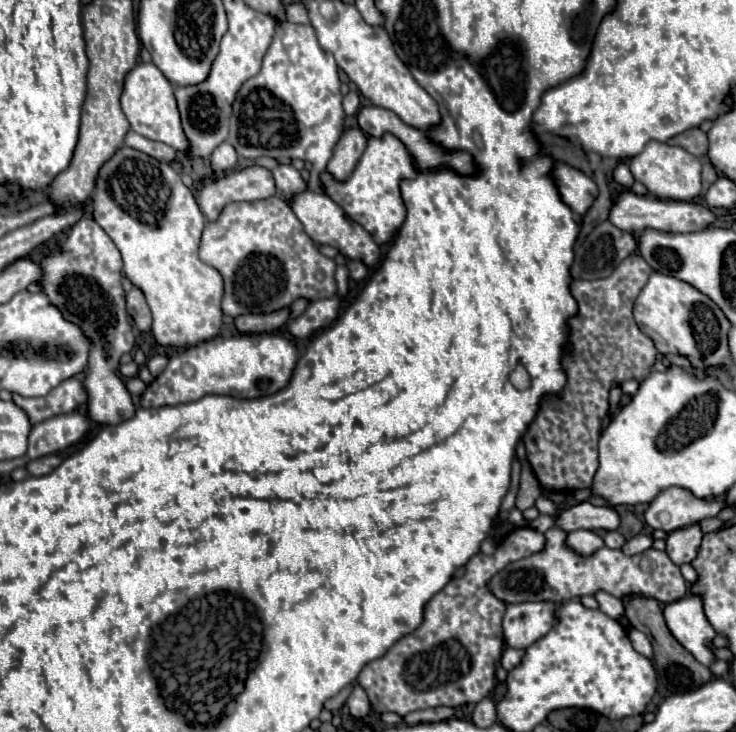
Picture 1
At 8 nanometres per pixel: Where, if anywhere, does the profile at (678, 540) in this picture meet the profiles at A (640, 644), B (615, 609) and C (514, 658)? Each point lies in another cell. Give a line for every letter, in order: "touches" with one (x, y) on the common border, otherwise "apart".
A: apart
B: apart
C: apart

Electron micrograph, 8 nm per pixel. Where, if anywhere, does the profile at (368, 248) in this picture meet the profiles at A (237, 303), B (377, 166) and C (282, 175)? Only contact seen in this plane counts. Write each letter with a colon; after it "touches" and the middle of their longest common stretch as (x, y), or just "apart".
A: touches (301, 223)
B: touches (353, 220)
C: touches (296, 193)

